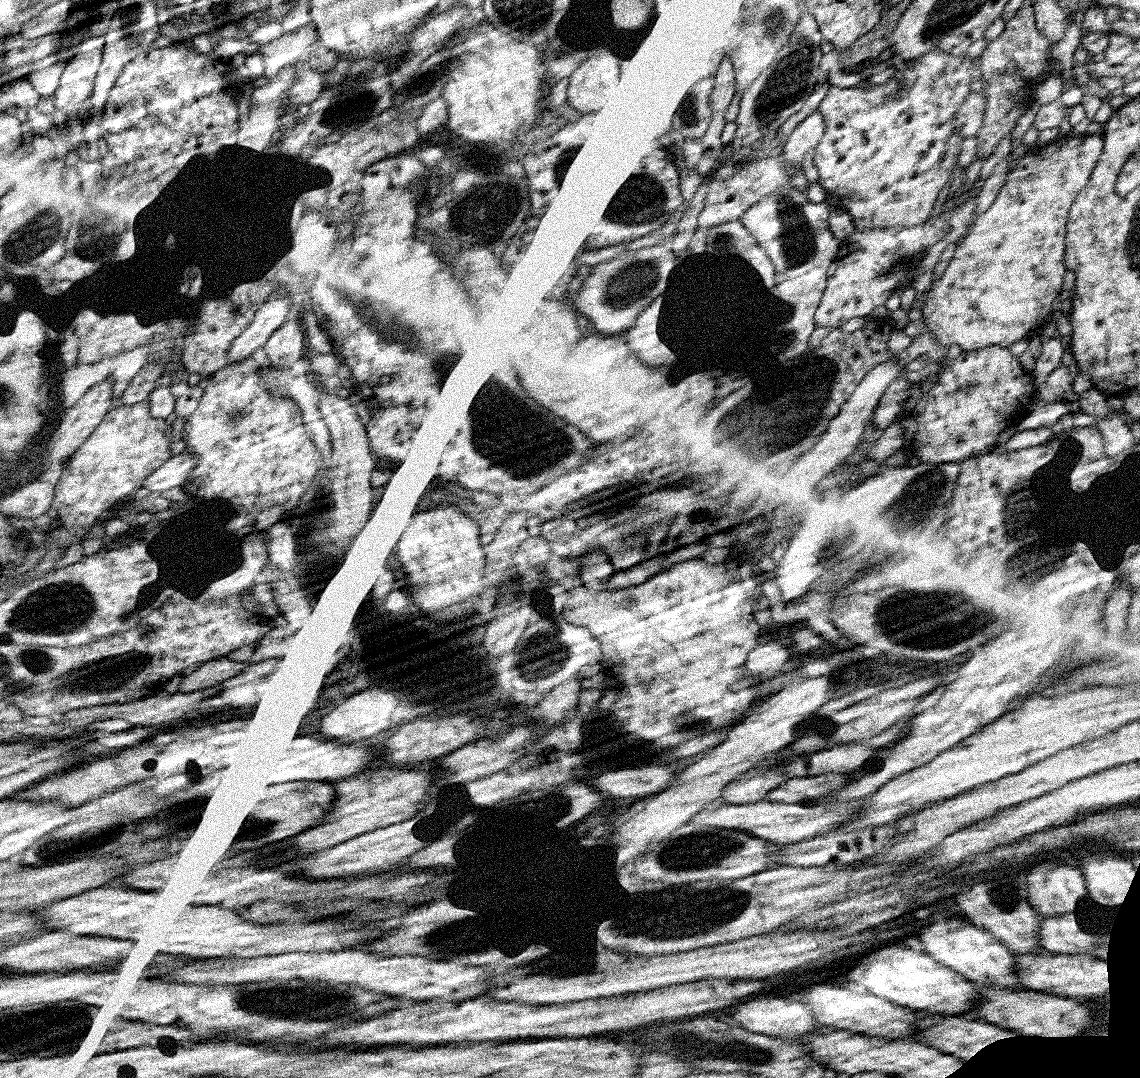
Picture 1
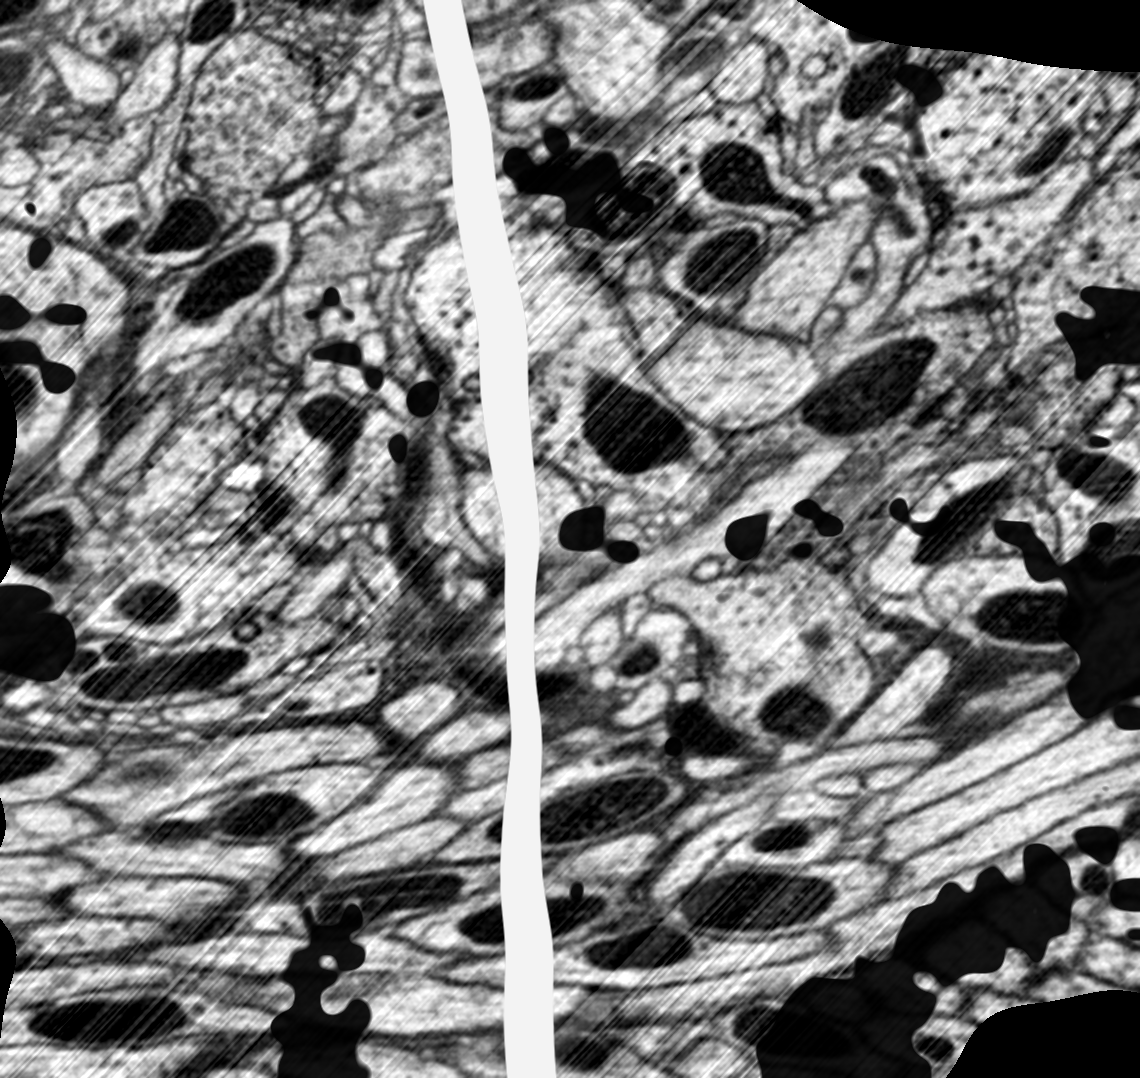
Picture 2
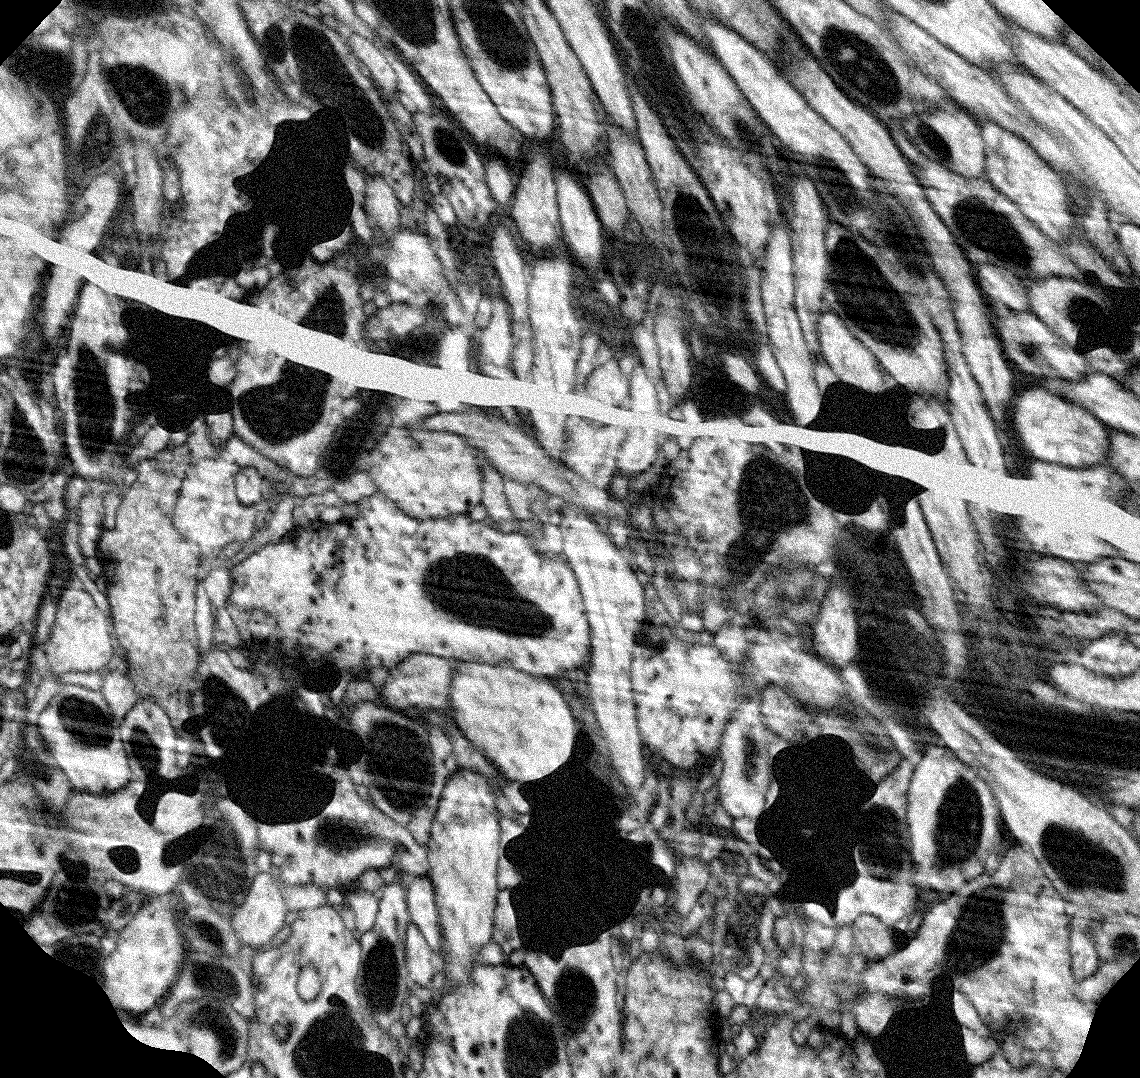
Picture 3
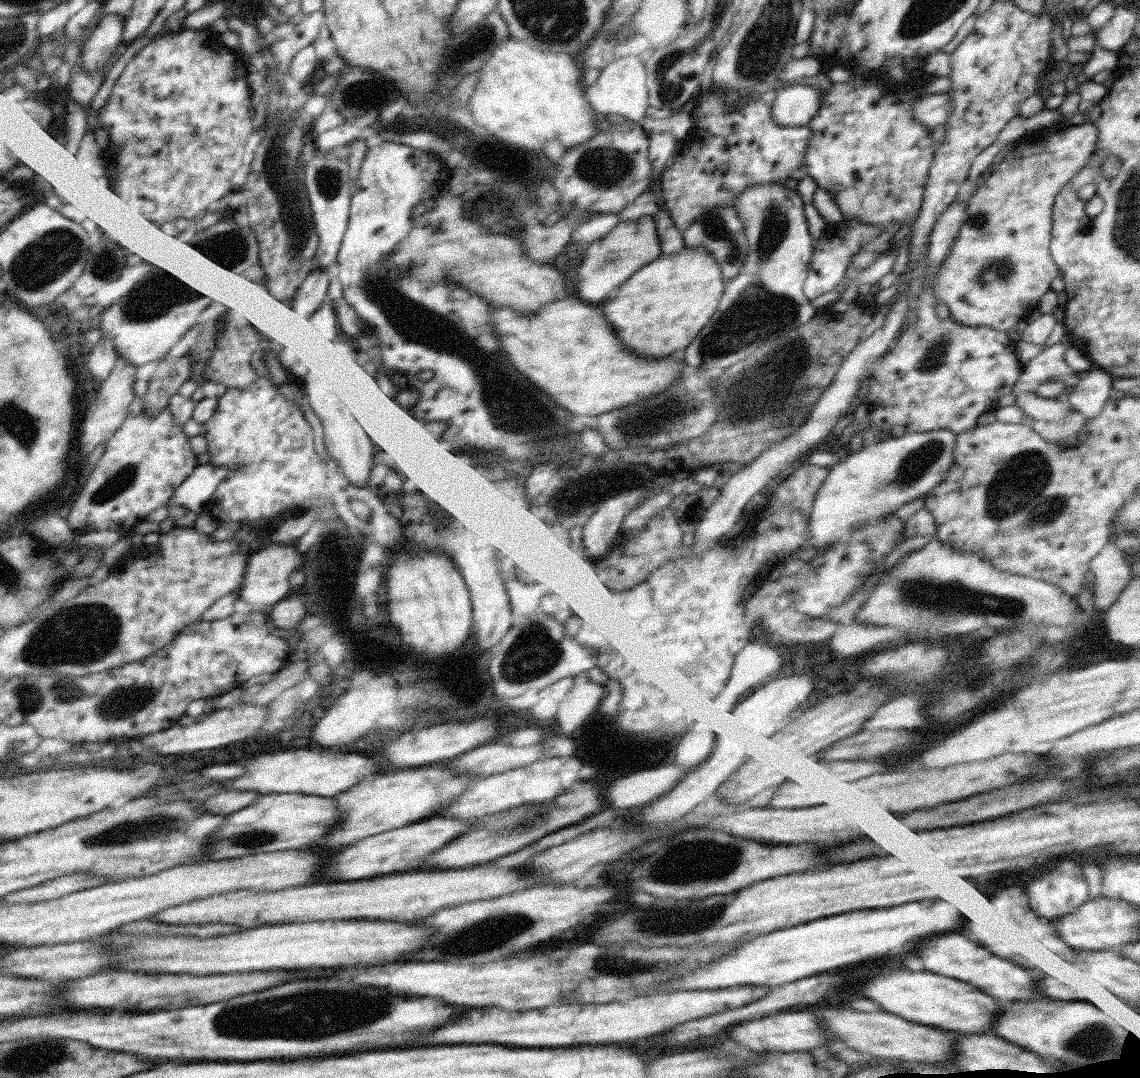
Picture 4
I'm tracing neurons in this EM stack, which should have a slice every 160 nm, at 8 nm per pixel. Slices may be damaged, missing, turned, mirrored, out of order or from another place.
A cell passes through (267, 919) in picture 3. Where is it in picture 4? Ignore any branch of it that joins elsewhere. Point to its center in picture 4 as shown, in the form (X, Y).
(622, 88)

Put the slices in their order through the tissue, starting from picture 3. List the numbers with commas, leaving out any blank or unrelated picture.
3, 2, 1, 4

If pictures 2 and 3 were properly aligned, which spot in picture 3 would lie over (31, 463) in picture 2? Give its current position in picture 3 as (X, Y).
(90, 152)

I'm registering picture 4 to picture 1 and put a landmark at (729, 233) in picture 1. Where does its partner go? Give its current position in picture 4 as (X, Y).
(708, 204)

